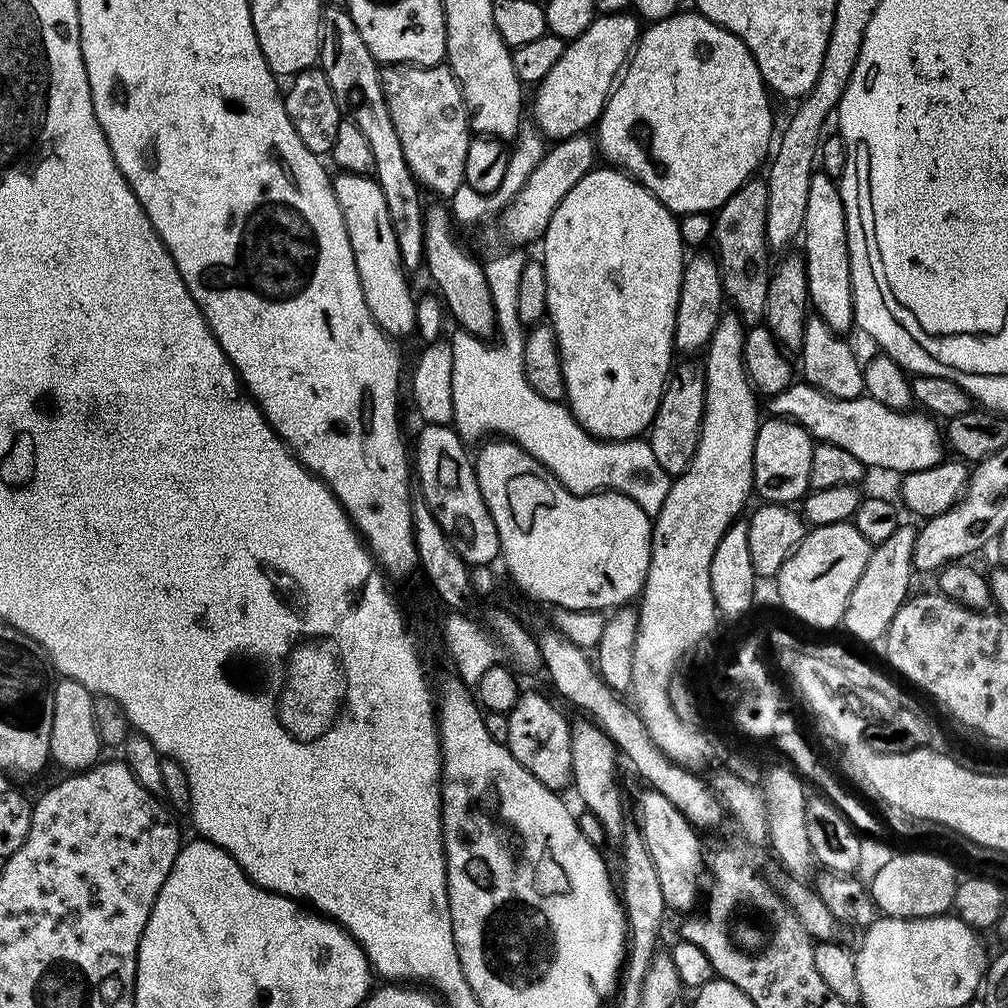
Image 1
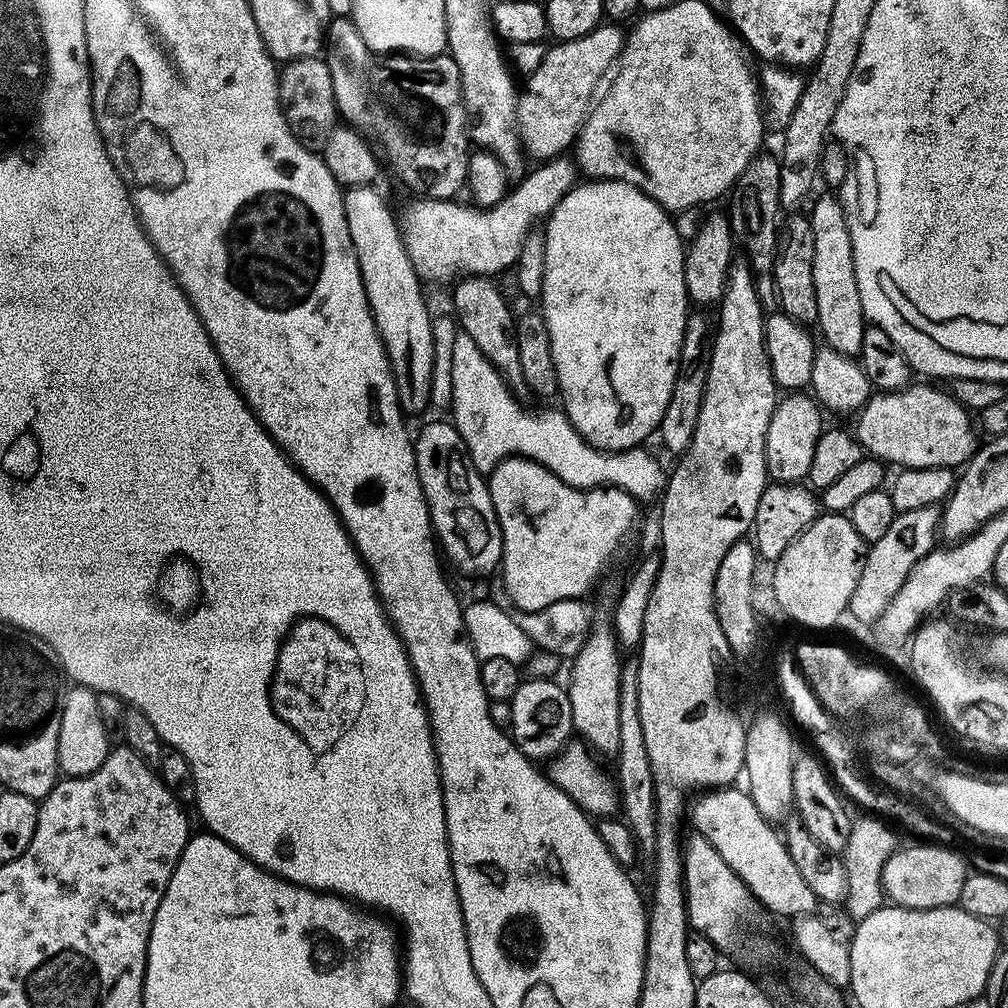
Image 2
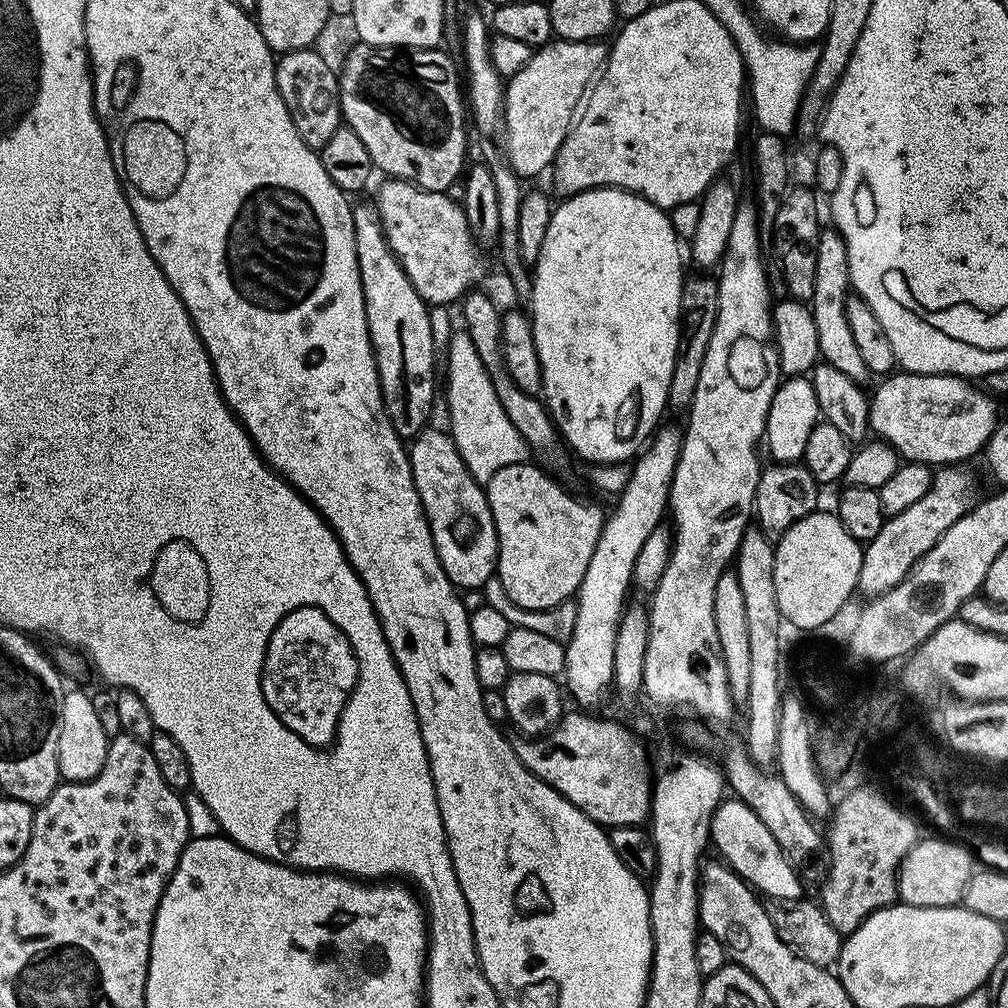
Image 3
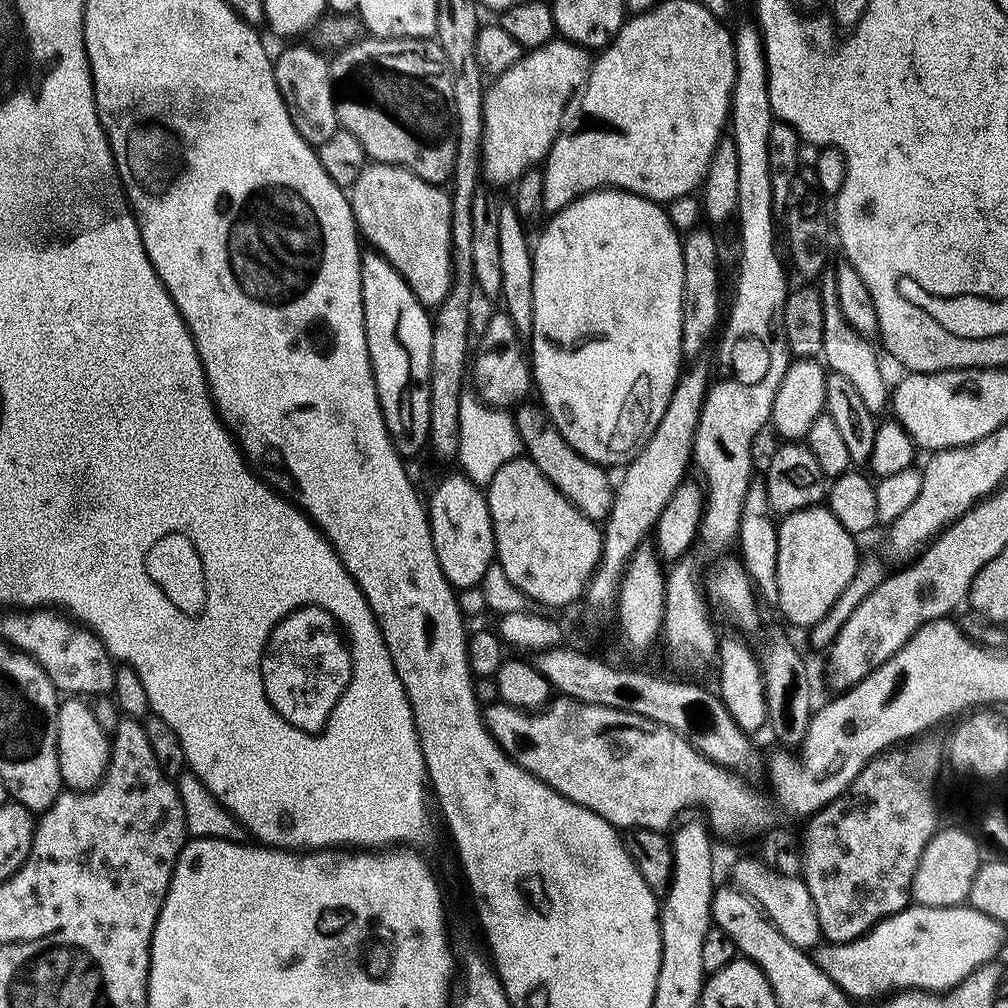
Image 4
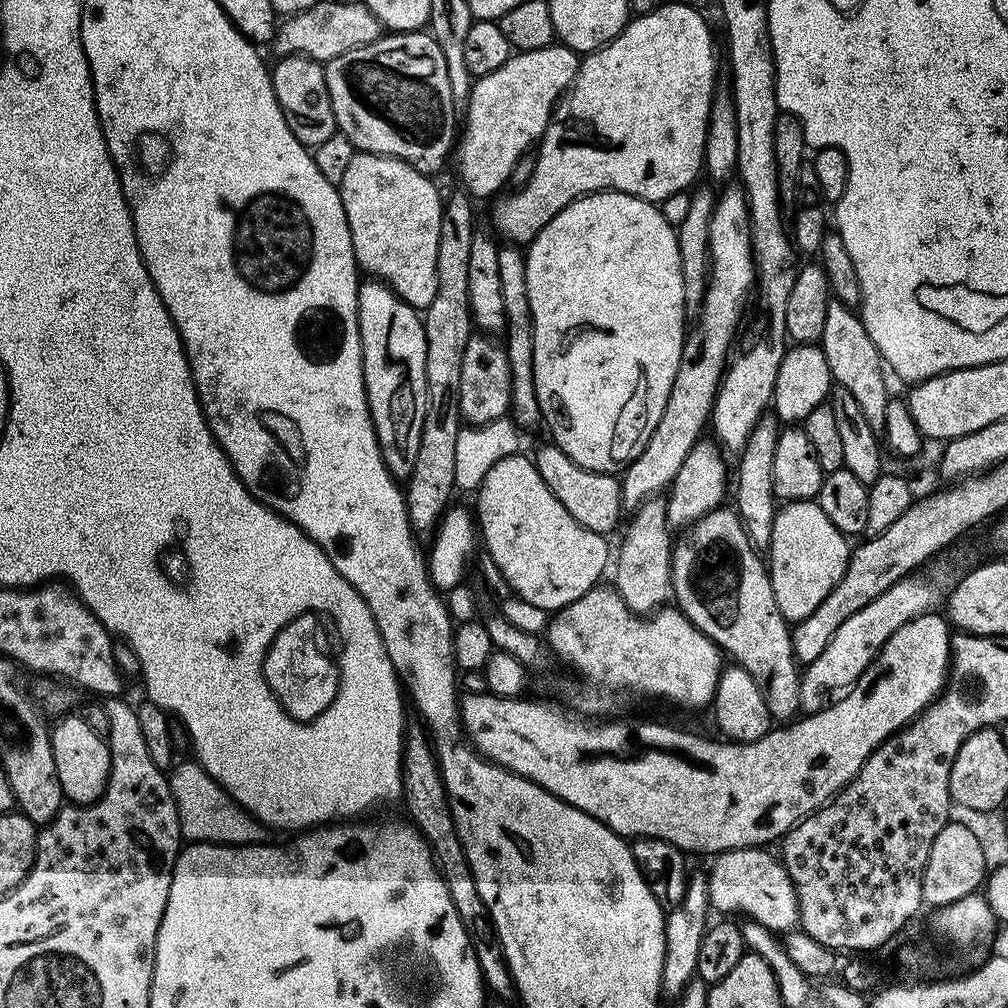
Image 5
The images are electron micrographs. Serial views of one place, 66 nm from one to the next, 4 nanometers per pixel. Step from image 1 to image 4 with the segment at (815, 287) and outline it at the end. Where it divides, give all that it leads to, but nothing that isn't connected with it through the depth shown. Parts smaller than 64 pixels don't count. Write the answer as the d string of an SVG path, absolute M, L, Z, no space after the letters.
M824 278L819 281L818 291L822 298L822 310L824 311L824 329L822 330L822 360L832 372L842 374L854 386L854 391L860 395L866 410L874 414L887 409L890 404L890 384L884 381L884 372L880 369L880 360L876 352L871 348L869 339L860 336L842 318L842 309L838 306L838 294L836 282L832 278Z

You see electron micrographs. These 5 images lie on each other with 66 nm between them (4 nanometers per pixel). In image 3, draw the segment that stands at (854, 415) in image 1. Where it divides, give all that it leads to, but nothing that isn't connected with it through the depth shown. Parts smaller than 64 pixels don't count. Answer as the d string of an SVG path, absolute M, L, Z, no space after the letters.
M896 370L891 373L876 388L876 393L871 393L870 403L868 406L868 427L879 439L885 440L889 446L896 452L900 453L905 461L913 464L926 464L929 466L956 466L961 462L960 460L968 460L975 452L983 453L985 451L988 439L992 437L993 432L998 427L998 419L996 420L996 404L997 402L983 387L977 386L975 388L971 379L963 376L950 376L941 374L939 376L925 376L922 372L905 372L903 370Z

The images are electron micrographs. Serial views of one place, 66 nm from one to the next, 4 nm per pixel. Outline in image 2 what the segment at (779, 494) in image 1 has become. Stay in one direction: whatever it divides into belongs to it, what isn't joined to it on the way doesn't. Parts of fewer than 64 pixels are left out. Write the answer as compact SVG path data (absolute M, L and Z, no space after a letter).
M788 394L777 403L772 411L770 426L764 439L764 463L768 467L769 477L781 484L795 484L803 481L810 470L810 461L814 458L814 446L818 442L822 425L816 413L818 404L808 394Z

